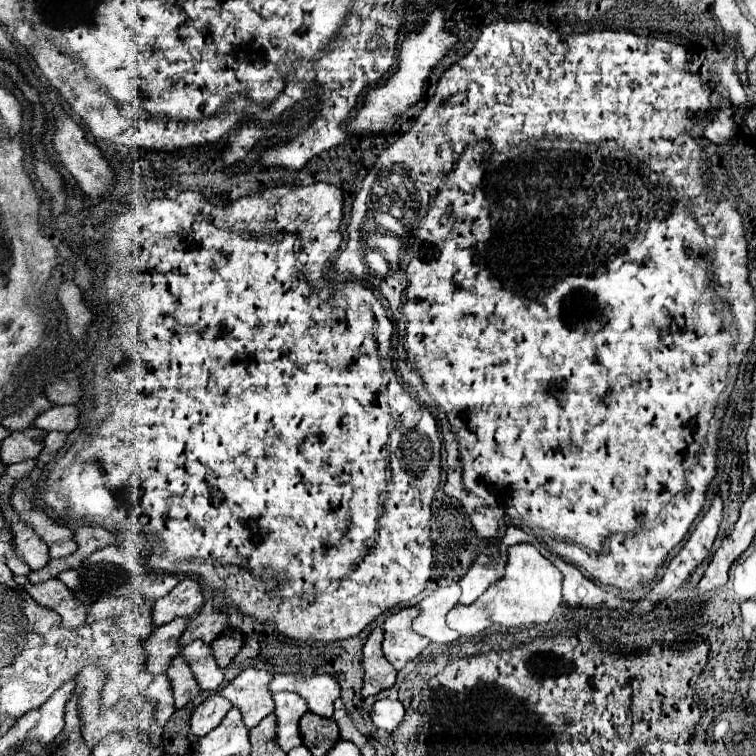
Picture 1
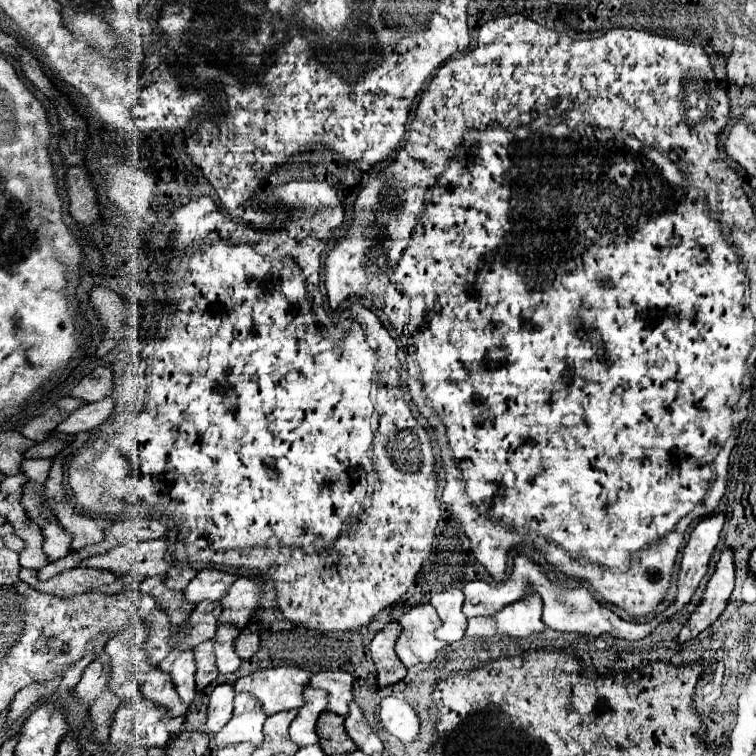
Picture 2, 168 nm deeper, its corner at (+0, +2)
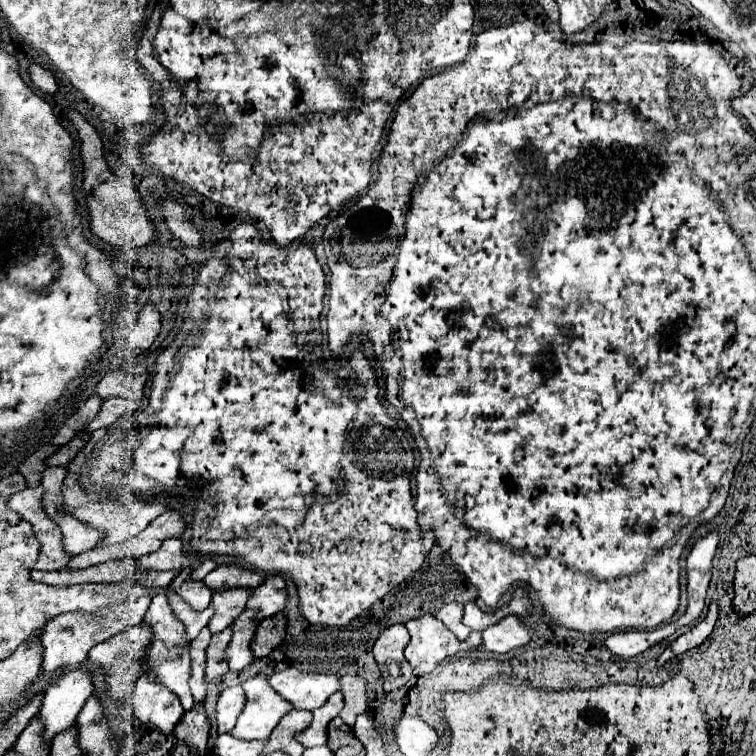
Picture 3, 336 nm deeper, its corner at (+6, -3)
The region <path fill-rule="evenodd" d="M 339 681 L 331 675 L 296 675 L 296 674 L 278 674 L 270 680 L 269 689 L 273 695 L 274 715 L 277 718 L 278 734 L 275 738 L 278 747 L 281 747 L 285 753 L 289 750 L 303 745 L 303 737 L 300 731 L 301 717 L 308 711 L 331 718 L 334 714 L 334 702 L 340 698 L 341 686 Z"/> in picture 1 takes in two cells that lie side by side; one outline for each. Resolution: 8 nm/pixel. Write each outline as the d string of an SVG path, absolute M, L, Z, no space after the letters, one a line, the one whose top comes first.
M278 674L270 680L271 693L295 692L307 700L309 711L331 718L334 714L334 702L340 698L341 686L331 675Z
M295 692L272 693L274 701L274 715L277 718L278 734L275 738L278 747L285 753L303 745L300 731L301 717L309 711L307 700Z

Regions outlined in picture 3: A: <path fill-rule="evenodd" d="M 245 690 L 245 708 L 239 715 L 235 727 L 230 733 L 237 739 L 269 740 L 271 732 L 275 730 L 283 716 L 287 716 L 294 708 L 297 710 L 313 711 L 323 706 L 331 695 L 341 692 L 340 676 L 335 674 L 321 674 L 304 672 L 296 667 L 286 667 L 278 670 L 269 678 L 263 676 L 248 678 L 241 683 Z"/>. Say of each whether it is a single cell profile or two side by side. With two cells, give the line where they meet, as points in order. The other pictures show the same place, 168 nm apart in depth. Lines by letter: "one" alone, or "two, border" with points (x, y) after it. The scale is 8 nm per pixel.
A: two, border (268, 678), (268, 682), (294, 707)

